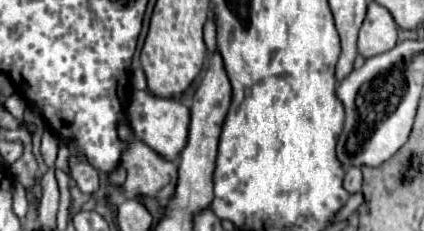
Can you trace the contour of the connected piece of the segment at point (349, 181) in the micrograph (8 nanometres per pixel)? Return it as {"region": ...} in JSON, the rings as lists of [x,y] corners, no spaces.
{"region":[[[349,168],[347,174],[345,174],[345,182],[343,182],[345,190],[347,190],[349,194],[359,192],[359,190],[361,190],[361,182],[363,182],[363,174],[361,174],[361,170],[359,170],[359,168]]]}

